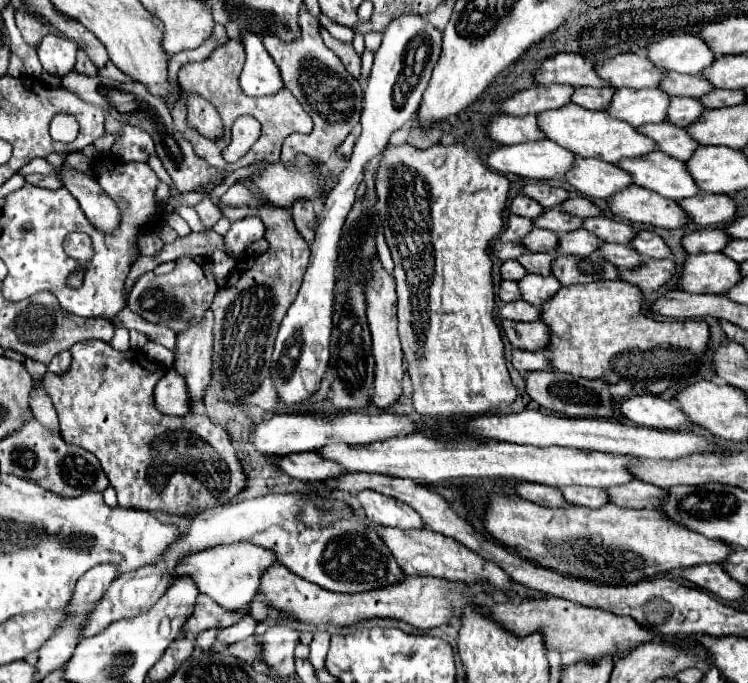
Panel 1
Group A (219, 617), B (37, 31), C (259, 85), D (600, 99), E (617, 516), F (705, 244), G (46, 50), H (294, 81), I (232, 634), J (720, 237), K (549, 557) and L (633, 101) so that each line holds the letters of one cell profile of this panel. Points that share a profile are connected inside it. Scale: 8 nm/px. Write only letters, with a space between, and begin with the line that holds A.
A
B
C
D
E K
F J
G
H
I
L

